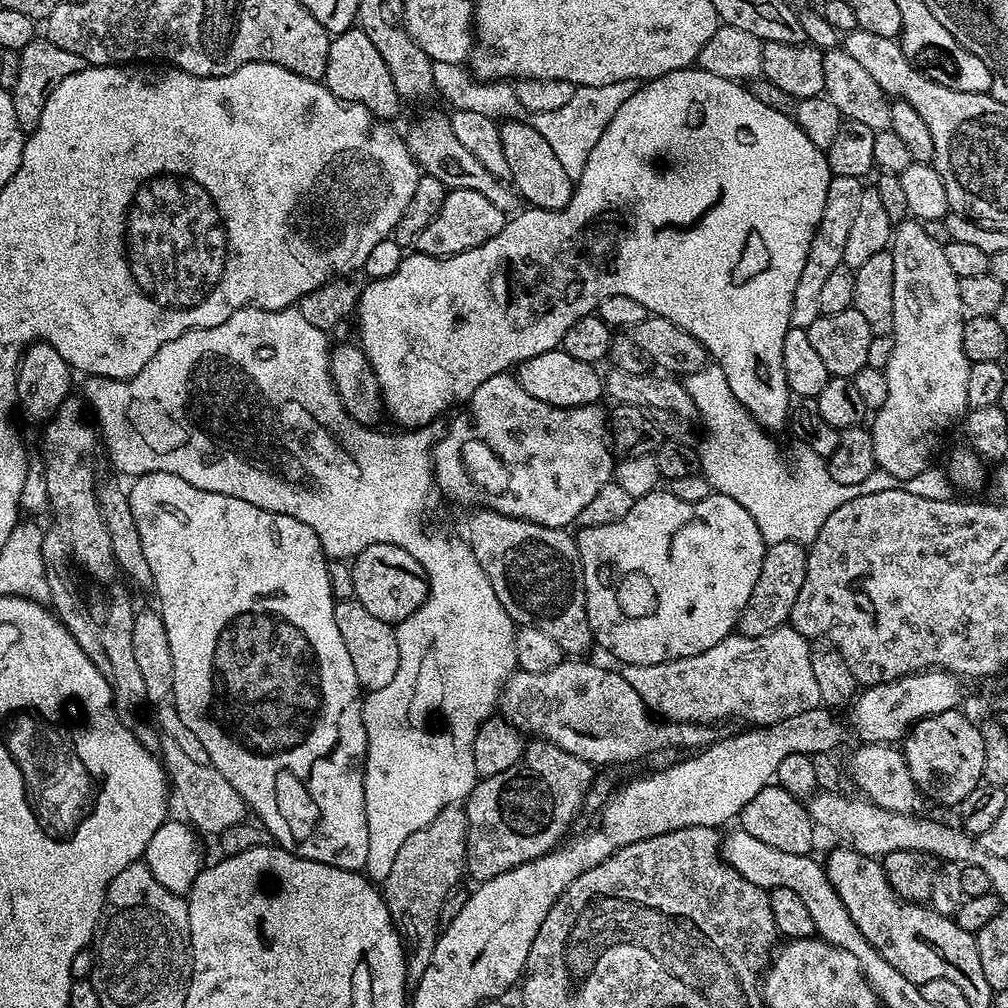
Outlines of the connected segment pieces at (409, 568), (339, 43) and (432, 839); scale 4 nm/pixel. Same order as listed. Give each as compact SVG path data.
M393 544L366 546L351 561L354 578L354 599L362 602L374 618L393 626L414 614L428 597L428 579L422 566L406 550Z
M359 26L348 28L329 39L322 82L339 100L366 106L366 110L370 110L378 120L395 121L402 107L398 90L394 90L394 78L390 78L390 70L386 70L386 62L382 62L382 54L378 54L378 49Z
M446 807L426 827L402 842L398 854L394 854L394 866L390 866L390 874L382 882L384 901L388 903L392 924L404 946L409 985L415 986L426 966L430 966L436 937L442 931L440 911L452 887L466 876L467 841L468 819L463 807Z

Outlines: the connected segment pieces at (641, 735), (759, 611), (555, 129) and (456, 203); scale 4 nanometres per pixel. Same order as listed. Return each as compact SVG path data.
M564 658L561 659L558 666L554 666L545 672L522 672L519 670L513 672L508 677L502 689L502 699L498 704L499 715L510 721L525 737L539 738L550 742L554 746L566 750L566 754L574 754L578 758L588 761L593 766L599 766L599 764L626 764L630 760L638 760L642 756L648 756L651 752L658 751L659 748L692 748L688 750L703 750L709 744L715 743L718 739L718 733L715 732L717 729L707 724L678 724L674 720L665 720L650 714L647 706L642 702L642 698L638 698L634 686L630 686L630 682L626 682L623 671L616 670L616 672L611 672L608 668L599 668L598 665L587 664L586 661L587 659L584 658Z
M778 542L767 545L764 549L758 582L754 582L750 602L740 616L739 635L761 636L770 634L776 628L785 627L794 610L794 602L798 602L798 590L802 590L802 582L806 582L807 569L808 553L805 545L798 542Z
M635 80L610 82L610 86L598 86L597 88L577 87L574 98L570 98L570 102L566 102L566 106L560 107L559 110L541 112L535 117L535 128L549 142L555 157L562 162L563 169L573 182L580 179L582 170L586 166L586 158L590 158L590 150L594 150L594 146L598 146L598 138L602 138L602 134L606 130L610 118L614 118L618 106L622 106L622 102L626 102L626 98L630 98L630 94L634 94L637 87L638 84Z
M453 188L442 202L442 210L438 210L434 222L430 222L430 226L426 226L422 234L418 234L414 248L421 256L462 254L466 250L474 250L495 238L503 230L505 223L506 213L498 210L498 206L490 202L490 198L478 194L478 190Z

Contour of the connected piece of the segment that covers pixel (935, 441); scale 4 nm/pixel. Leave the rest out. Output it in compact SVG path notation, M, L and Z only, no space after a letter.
M907 218L895 225L890 251L894 258L894 326L890 333L894 354L882 370L886 378L886 402L875 409L870 431L877 469L883 475L891 476L893 481L903 482L929 468L944 431L969 411L966 386L970 379L970 364L966 350L962 350L966 313L960 297L960 278L946 262L944 246L926 234L920 220Z

